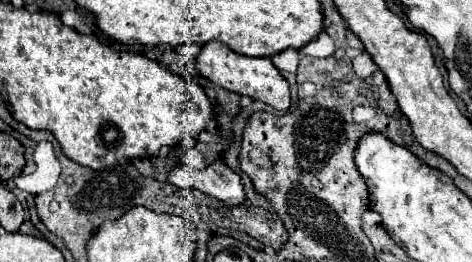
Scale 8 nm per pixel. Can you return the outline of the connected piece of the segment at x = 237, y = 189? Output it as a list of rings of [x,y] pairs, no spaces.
[[[221,160],[209,164],[201,172],[195,172],[183,164],[177,164],[175,170],[169,174],[169,182],[175,184],[177,188],[191,188],[191,190],[209,194],[227,206],[245,204],[245,190],[239,174],[235,174]]]

